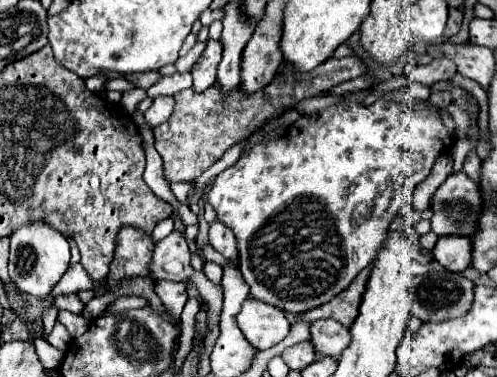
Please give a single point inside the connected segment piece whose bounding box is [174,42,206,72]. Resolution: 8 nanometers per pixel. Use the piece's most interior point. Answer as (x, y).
(184, 64)

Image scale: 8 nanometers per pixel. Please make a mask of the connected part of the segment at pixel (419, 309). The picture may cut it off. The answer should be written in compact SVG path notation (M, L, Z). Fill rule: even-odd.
M430 270L424 276L416 276L412 280L412 288L414 288L414 302L412 302L412 314L418 316L422 322L440 322L440 320L450 320L450 318L458 318L464 316L472 304L474 304L474 282L464 278L458 272L450 272L450 270Z

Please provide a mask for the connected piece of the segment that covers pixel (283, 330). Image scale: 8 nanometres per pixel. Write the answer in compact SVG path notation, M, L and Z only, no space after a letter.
M252 298L242 302L240 312L236 314L236 322L248 342L252 342L252 346L258 350L276 346L288 336L290 330L290 322L280 308L266 302L256 302Z

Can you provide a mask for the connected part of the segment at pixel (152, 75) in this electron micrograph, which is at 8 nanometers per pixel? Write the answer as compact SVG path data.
M148 72L148 74L130 74L130 76L126 76L126 80L130 80L136 88L150 88L156 80L160 78L160 74L158 72Z

